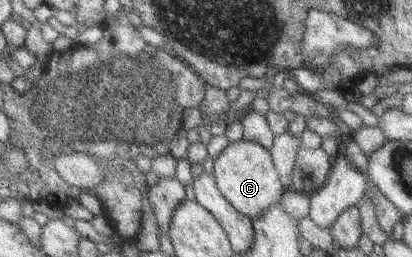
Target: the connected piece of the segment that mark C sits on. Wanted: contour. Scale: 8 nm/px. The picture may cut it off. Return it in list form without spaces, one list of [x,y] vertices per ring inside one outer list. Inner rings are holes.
[[[239,140],[229,143],[212,161],[211,176],[215,180],[217,190],[241,214],[252,220],[259,218],[265,210],[279,202],[285,192],[285,187],[279,182],[278,175],[272,166],[269,152],[255,142]]]

